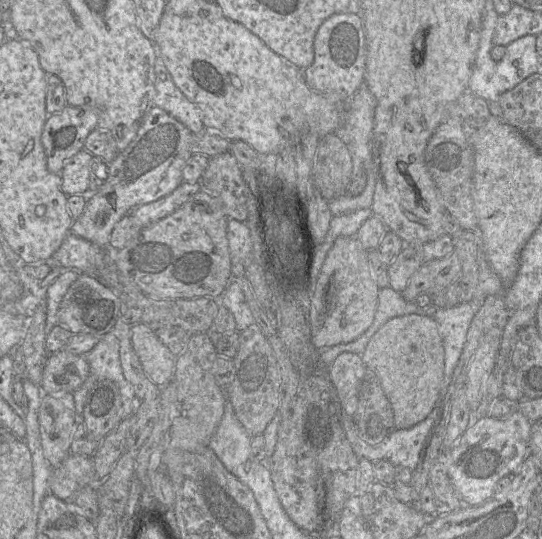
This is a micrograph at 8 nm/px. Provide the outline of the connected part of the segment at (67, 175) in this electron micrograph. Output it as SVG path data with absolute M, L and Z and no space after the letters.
M84 148L69 158L60 173L61 189L67 195L89 193L90 166L93 155Z

